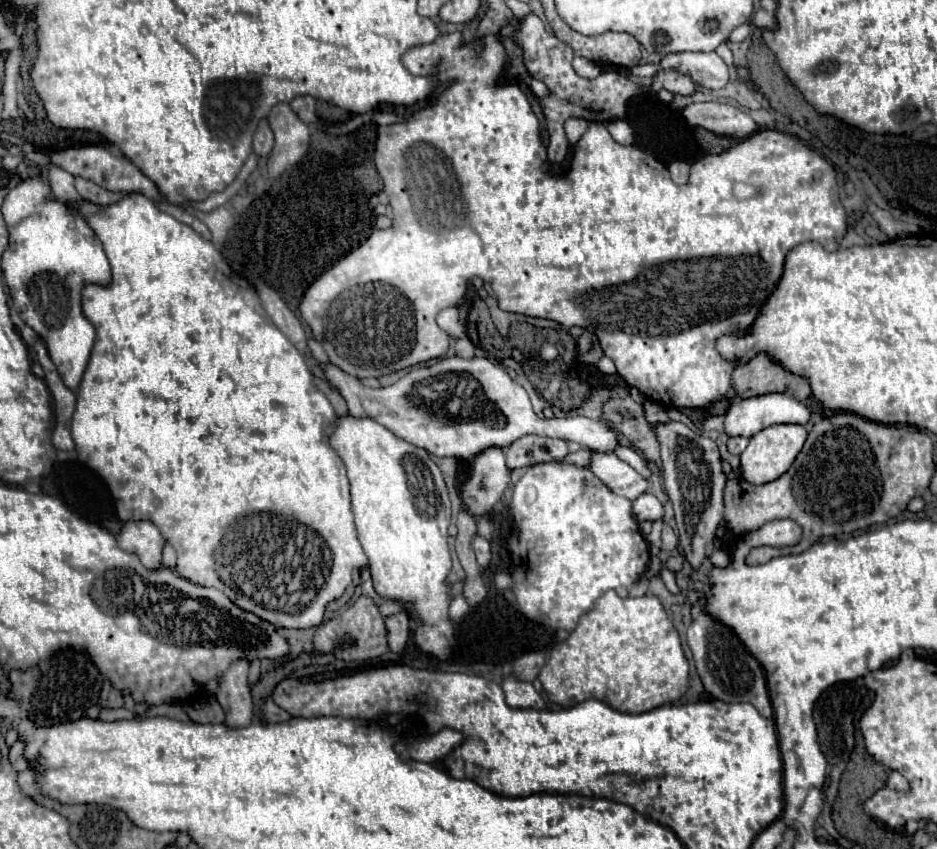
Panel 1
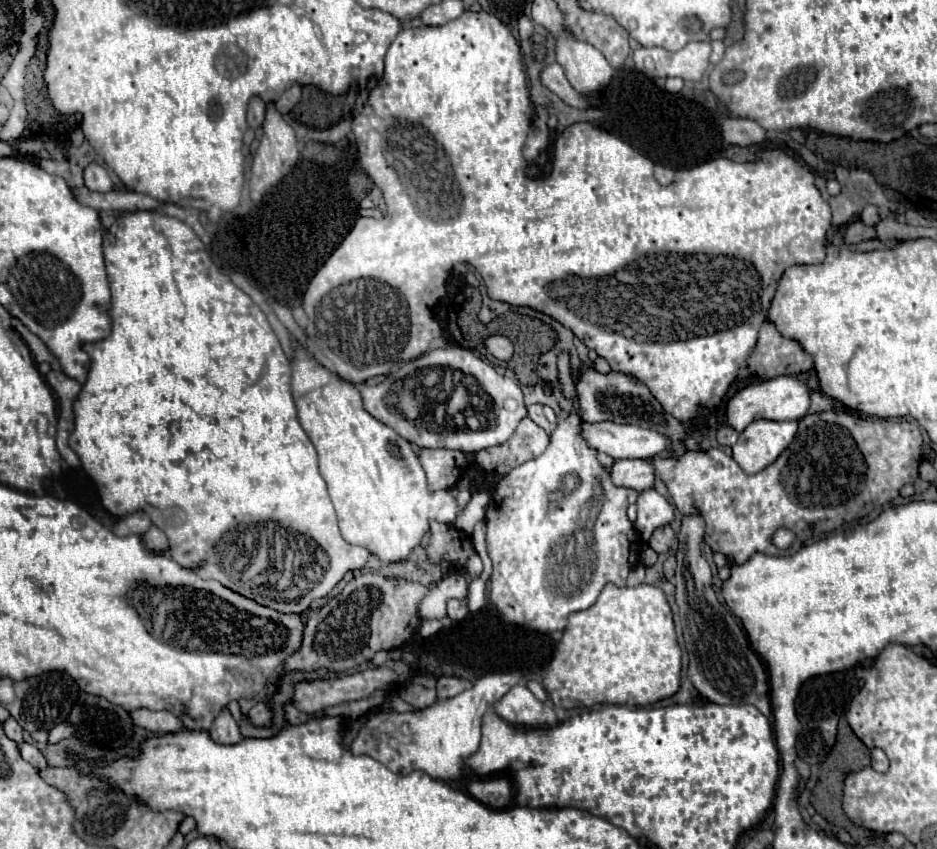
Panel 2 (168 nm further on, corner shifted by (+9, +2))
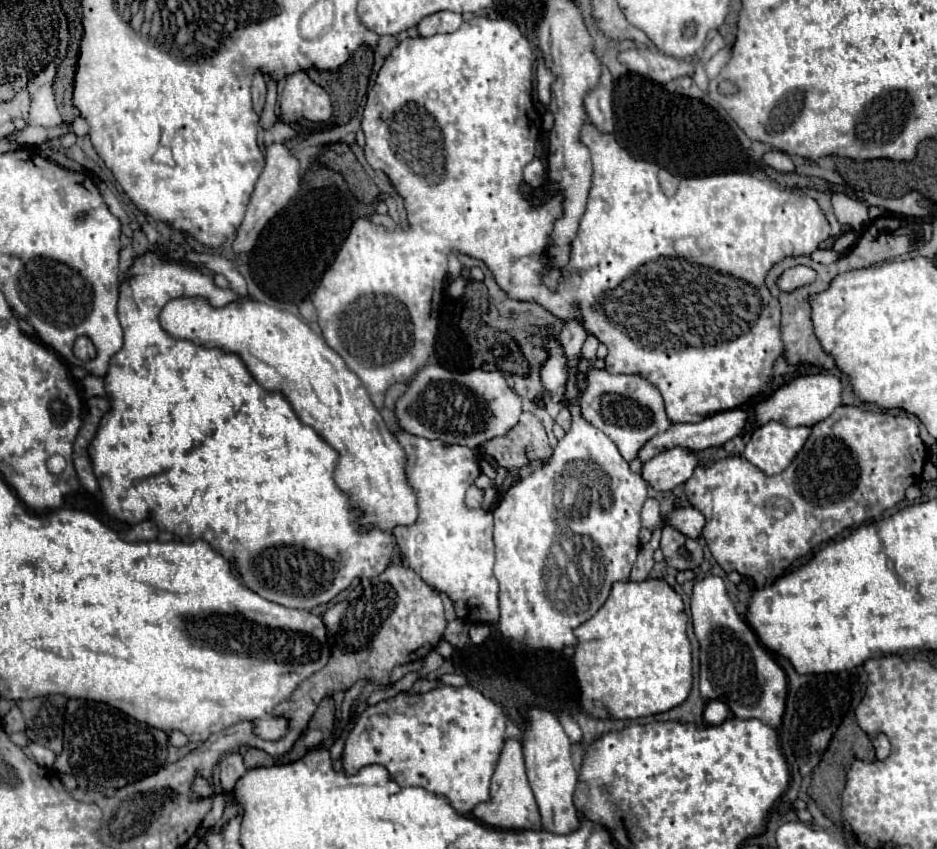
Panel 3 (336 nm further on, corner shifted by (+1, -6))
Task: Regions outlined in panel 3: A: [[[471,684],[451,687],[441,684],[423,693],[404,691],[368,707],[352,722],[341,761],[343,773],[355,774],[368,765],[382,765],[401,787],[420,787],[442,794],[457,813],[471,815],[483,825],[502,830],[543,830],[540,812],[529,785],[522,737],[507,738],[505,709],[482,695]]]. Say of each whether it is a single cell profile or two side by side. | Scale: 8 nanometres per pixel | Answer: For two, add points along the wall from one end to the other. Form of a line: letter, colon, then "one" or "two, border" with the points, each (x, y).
A: two, border (506, 736), (490, 779), (490, 798), (487, 801), (480, 802), (470, 814)

